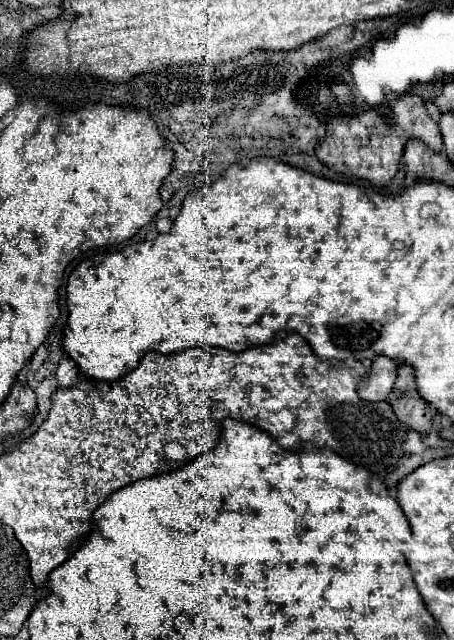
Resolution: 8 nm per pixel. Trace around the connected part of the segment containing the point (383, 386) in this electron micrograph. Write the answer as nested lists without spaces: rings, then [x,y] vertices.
[[[378,356],[378,358],[372,362],[368,380],[358,388],[358,394],[360,394],[364,400],[370,400],[370,402],[386,400],[388,394],[390,394],[390,390],[392,390],[392,386],[394,386],[396,370],[398,370],[398,364],[396,364],[392,358],[388,358],[388,356]]]

